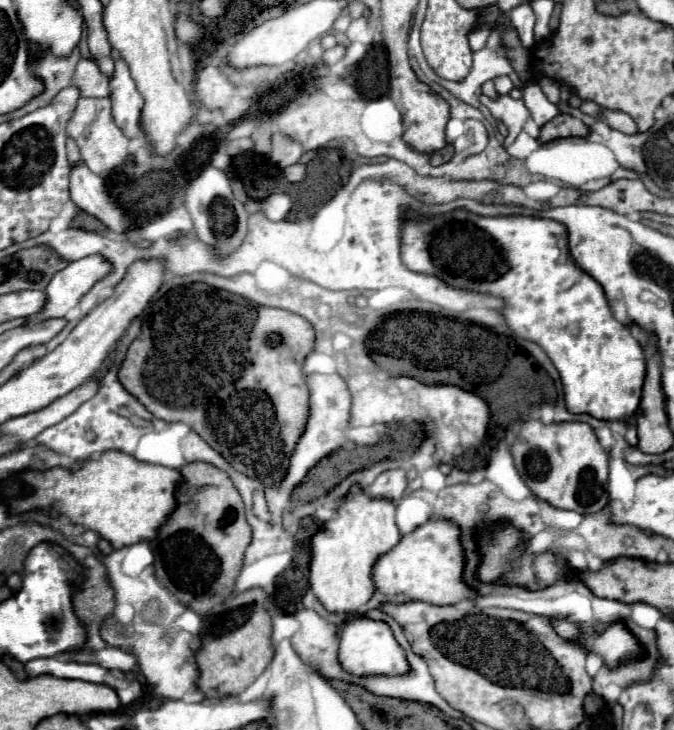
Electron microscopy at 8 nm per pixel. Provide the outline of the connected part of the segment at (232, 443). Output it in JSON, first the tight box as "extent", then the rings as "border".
{"extent":[119,282,315,486],"border":[[[193,282],[193,284],[185,284],[185,286],[175,286],[173,290],[169,290],[163,298],[159,298],[149,314],[143,318],[141,324],[141,334],[139,338],[135,338],[125,354],[125,360],[119,366],[119,382],[123,384],[123,388],[127,388],[127,392],[131,392],[131,396],[135,396],[155,418],[161,418],[165,422],[185,422],[189,424],[213,450],[217,450],[233,468],[237,468],[239,472],[251,476],[251,478],[259,478],[261,482],[265,482],[267,486],[277,486],[281,482],[281,478],[287,472],[287,464],[289,464],[289,456],[293,452],[293,446],[299,438],[299,434],[303,432],[307,414],[309,414],[309,392],[305,386],[305,376],[301,372],[301,364],[305,360],[305,356],[311,352],[315,342],[315,330],[313,326],[287,310],[281,308],[267,308],[267,306],[259,306],[255,302],[249,302],[237,294],[231,294],[227,290],[217,290],[207,286],[205,282]]]}

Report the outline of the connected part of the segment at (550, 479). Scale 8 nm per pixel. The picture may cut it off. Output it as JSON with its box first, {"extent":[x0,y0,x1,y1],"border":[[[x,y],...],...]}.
{"extent":[511,418,609,514],"border":[[[527,418],[521,422],[519,438],[511,444],[511,456],[531,492],[555,508],[591,514],[609,502],[609,454],[601,450],[593,428],[585,422],[543,424],[541,420]]]}

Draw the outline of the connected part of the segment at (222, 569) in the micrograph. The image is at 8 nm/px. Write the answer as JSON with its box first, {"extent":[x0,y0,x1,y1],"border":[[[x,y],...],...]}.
{"extent":[151,462,251,614],"border":[[[191,462],[181,470],[179,488],[175,488],[175,512],[159,528],[155,540],[151,540],[151,550],[155,554],[155,576],[157,580],[181,602],[187,604],[197,614],[207,614],[213,606],[223,604],[231,596],[233,582],[243,566],[243,552],[251,542],[251,528],[245,520],[243,500],[233,486],[227,472],[215,468],[207,462]]]}

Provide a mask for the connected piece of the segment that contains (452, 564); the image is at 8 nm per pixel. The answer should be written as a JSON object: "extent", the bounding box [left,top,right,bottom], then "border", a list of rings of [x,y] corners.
{"extent":[373,518,475,606],"border":[[[441,518],[417,526],[413,532],[405,534],[399,544],[391,548],[391,552],[379,556],[373,568],[373,582],[375,588],[389,598],[403,594],[411,600],[447,606],[475,598],[475,592],[463,584],[461,572],[463,550],[459,542],[459,528],[453,522]]]}

